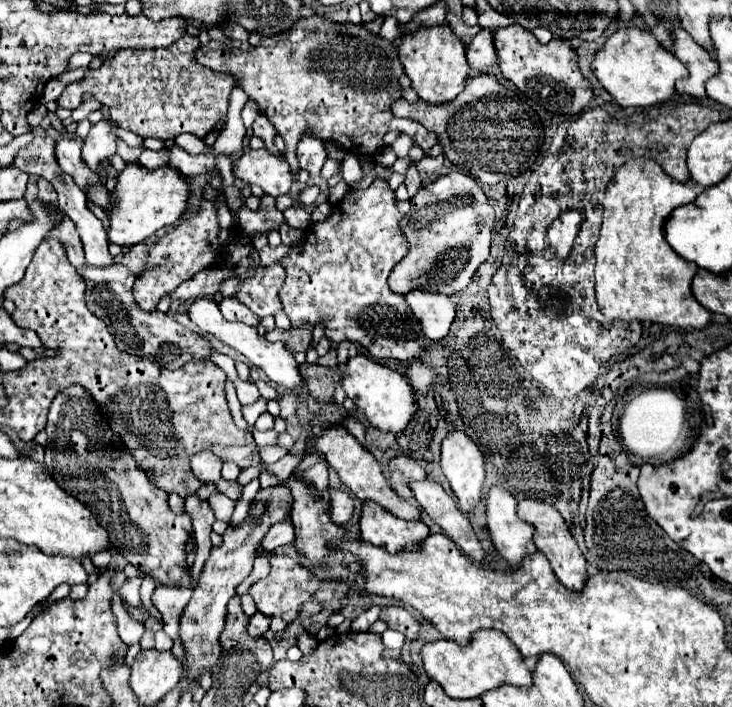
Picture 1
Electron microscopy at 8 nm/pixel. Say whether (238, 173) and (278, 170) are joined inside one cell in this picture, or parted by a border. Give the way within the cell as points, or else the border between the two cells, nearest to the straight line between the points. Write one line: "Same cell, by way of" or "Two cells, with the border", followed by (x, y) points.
Same cell, by way of (271, 163)

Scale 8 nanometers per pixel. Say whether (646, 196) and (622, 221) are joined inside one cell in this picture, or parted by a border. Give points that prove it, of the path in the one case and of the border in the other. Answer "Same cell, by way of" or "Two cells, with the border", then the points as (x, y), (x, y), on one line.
Same cell, by way of (635, 206)

